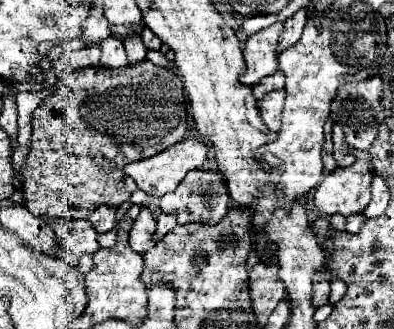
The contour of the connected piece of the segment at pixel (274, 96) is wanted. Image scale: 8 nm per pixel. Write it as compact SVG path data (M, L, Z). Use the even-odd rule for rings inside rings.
M272 91L268 95L264 95L262 99L258 99L258 111L262 121L266 123L266 127L270 131L278 131L280 127L280 117L282 117L282 99L284 99L284 91Z

